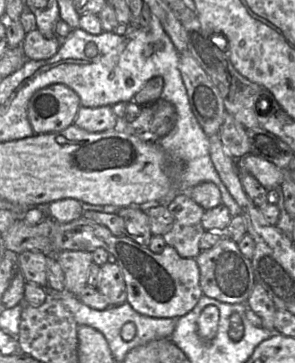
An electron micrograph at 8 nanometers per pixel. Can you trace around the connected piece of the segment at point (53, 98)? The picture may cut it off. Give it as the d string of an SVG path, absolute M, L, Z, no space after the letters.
M53 84L33 94L27 108L28 120L35 134L59 132L74 124L80 106L80 98L71 88Z

